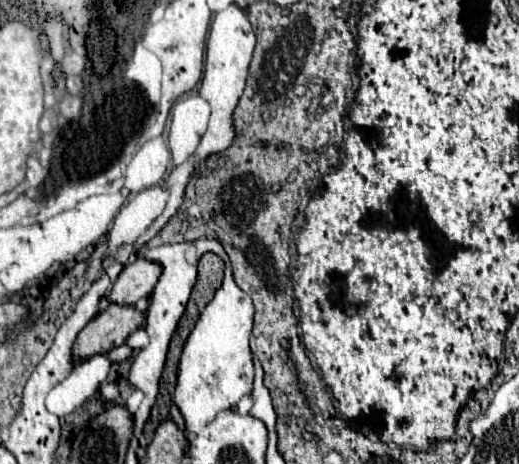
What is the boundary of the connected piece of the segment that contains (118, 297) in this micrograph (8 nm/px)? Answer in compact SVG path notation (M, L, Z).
M138 257L130 265L126 265L124 271L118 275L114 289L108 293L108 301L122 303L122 305L134 305L144 295L150 295L160 275L162 275L160 263Z

